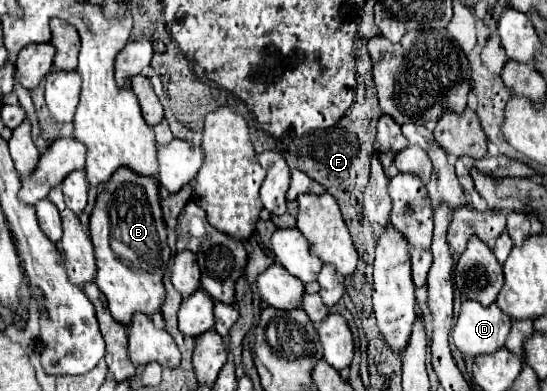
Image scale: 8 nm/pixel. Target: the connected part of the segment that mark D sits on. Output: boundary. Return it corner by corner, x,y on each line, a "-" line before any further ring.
465,300
453,326
453,342
463,354
489,354
505,344
509,330
511,320
497,304
485,308
473,300

